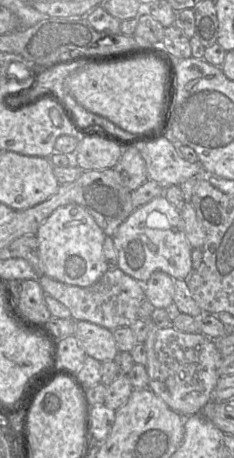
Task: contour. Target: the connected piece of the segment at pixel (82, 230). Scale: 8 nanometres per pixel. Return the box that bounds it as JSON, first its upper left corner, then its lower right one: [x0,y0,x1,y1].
[36,204,109,287]

